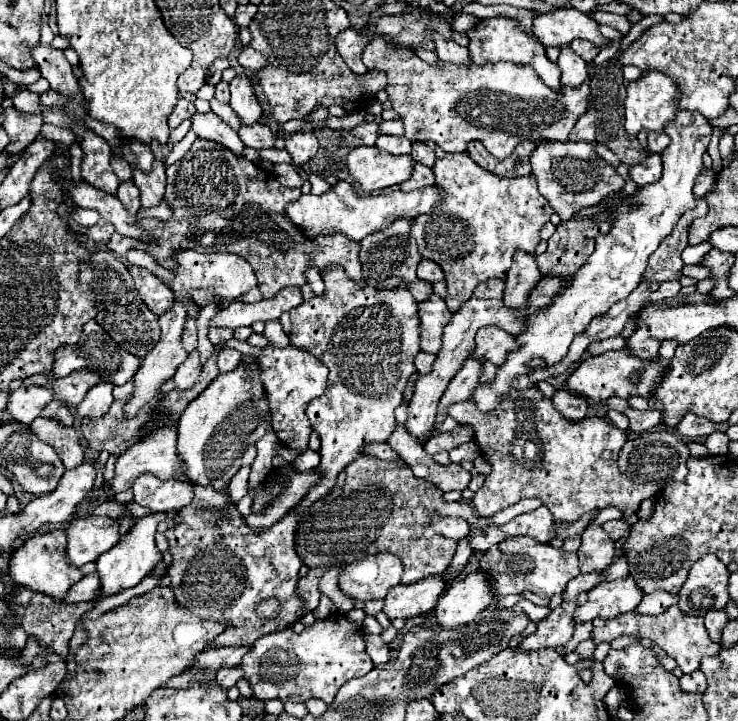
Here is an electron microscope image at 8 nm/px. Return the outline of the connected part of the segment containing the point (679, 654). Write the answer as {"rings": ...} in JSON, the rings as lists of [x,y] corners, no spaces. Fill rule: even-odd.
{"rings":[[[676,605],[670,607],[668,611],[664,611],[662,615],[640,615],[636,611],[630,613],[622,613],[620,617],[608,619],[606,625],[602,629],[594,629],[594,643],[602,643],[602,641],[612,641],[620,635],[640,635],[640,637],[648,637],[650,641],[654,641],[658,647],[662,647],[684,673],[692,673],[700,667],[700,659],[706,655],[718,655],[720,645],[714,643],[706,629],[704,629],[704,619],[702,617],[694,617],[694,615],[684,615]]]}

